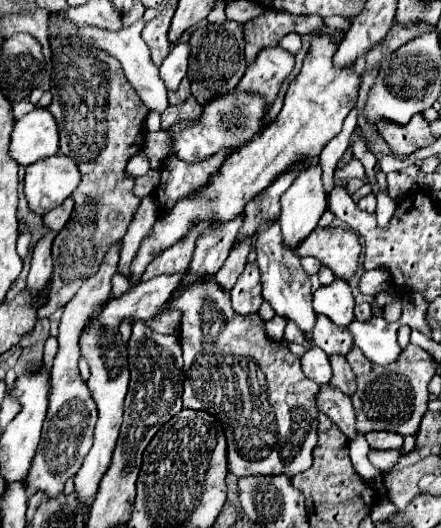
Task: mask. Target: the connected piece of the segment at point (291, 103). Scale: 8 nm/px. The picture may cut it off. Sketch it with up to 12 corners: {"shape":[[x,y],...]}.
{"shape":[[313,36],[283,108],[203,192],[151,228],[151,258],[195,220],[227,222],[279,172],[341,132],[359,74],[335,68],[337,38]]}

